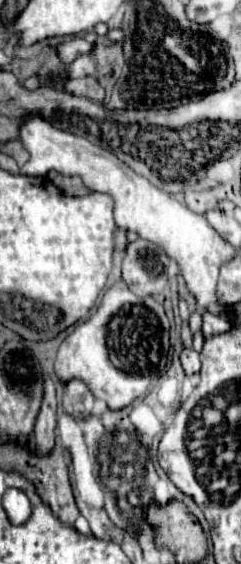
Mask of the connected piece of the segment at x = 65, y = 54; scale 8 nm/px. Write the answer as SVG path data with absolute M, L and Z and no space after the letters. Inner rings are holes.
M74 37L70 41L64 41L64 43L56 45L56 55L64 63L72 63L78 55L82 55L86 51L88 51L88 43L82 37Z

